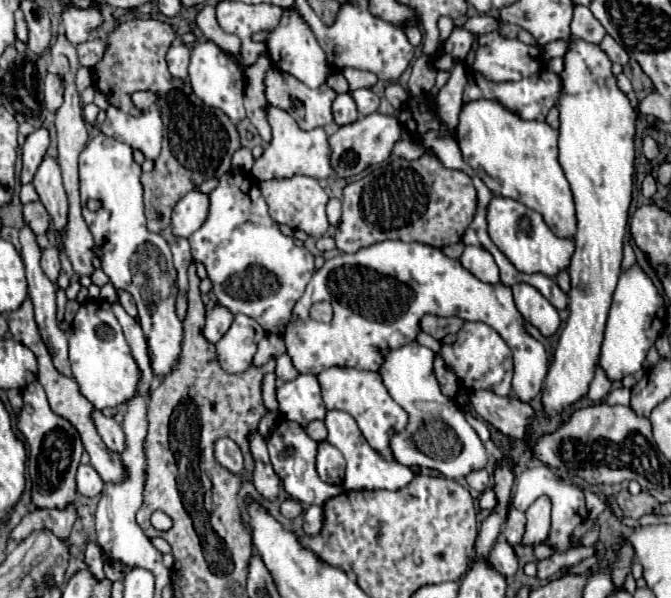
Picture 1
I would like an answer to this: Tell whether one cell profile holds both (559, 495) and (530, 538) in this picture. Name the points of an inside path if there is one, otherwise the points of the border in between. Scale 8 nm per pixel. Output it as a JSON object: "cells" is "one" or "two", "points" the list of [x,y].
{"cells":"two","points":[[525,513],[535,500],[538,500],[541,496],[549,497],[552,510],[549,535],[545,543]]}

